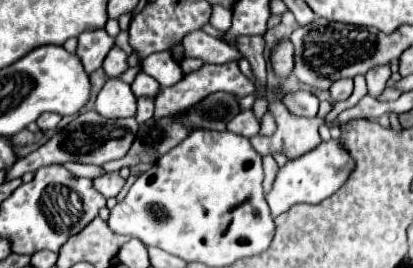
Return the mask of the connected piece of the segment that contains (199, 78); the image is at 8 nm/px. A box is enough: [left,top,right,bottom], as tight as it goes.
[155,62,253,120]

